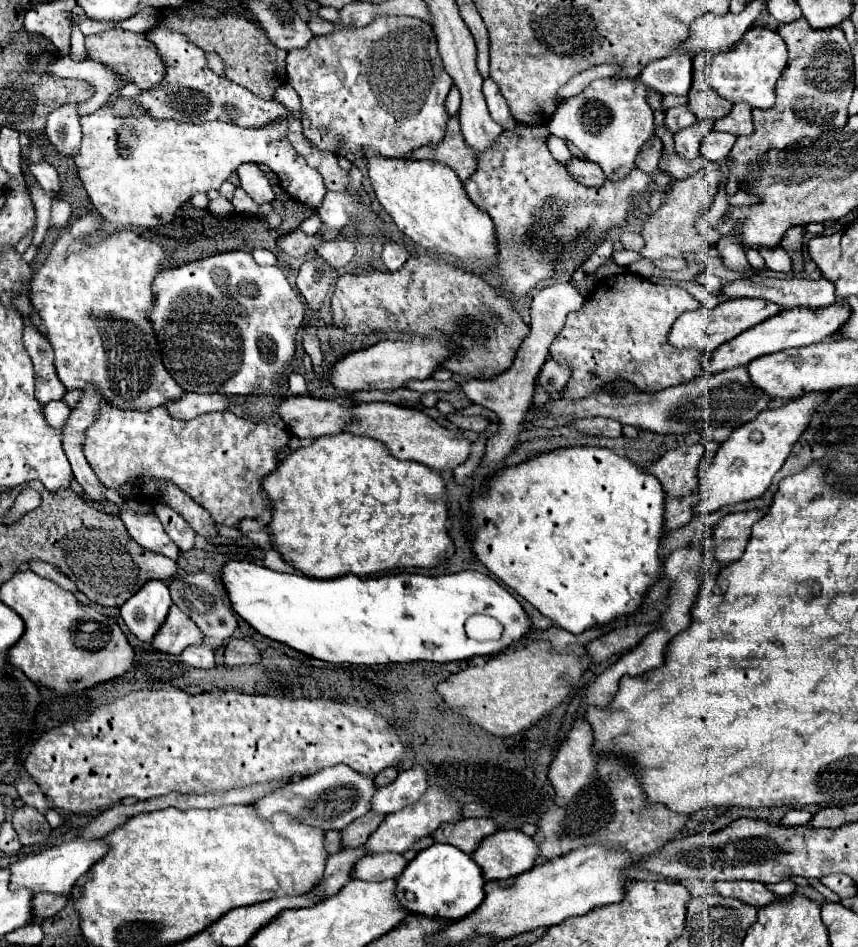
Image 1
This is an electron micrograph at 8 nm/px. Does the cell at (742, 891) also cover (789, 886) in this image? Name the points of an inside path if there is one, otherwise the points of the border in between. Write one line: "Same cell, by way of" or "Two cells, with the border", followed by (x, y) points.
Two cells, with the border (767, 885), (768, 890), (771, 890), (772, 892), (774, 892), (774, 894), (779, 894), (783, 897)

